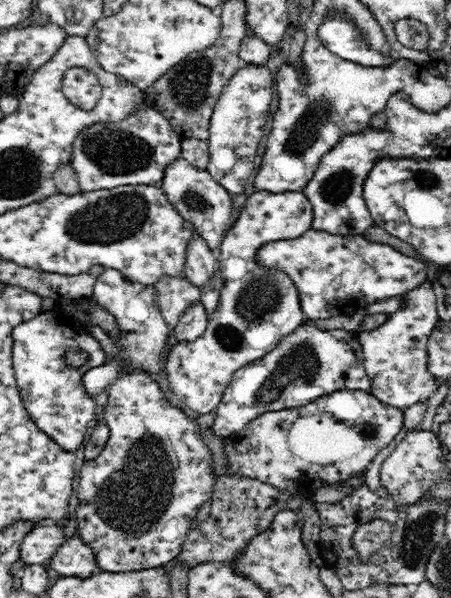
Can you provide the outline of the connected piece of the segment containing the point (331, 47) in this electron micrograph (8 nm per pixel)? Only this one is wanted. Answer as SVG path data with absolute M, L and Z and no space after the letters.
M334 16L322 23L318 29L317 38L322 51L335 54L343 60L358 65L390 67L396 61L396 57L388 58L368 48L354 23L348 22L344 16Z

